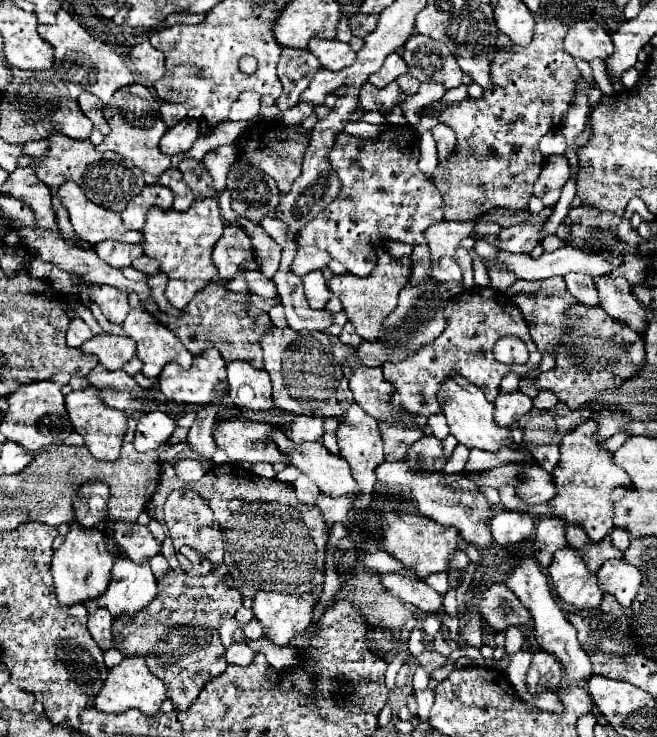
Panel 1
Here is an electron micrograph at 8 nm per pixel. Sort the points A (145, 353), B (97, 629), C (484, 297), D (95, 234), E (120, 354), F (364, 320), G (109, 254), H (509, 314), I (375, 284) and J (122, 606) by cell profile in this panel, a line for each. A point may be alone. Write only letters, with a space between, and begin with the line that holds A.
A
B
C H
D
E
F I
G
J

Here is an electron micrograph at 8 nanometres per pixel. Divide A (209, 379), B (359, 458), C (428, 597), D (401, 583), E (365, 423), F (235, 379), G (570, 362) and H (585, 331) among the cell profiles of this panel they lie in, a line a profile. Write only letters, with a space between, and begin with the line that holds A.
A
B E
C D
F
G H

